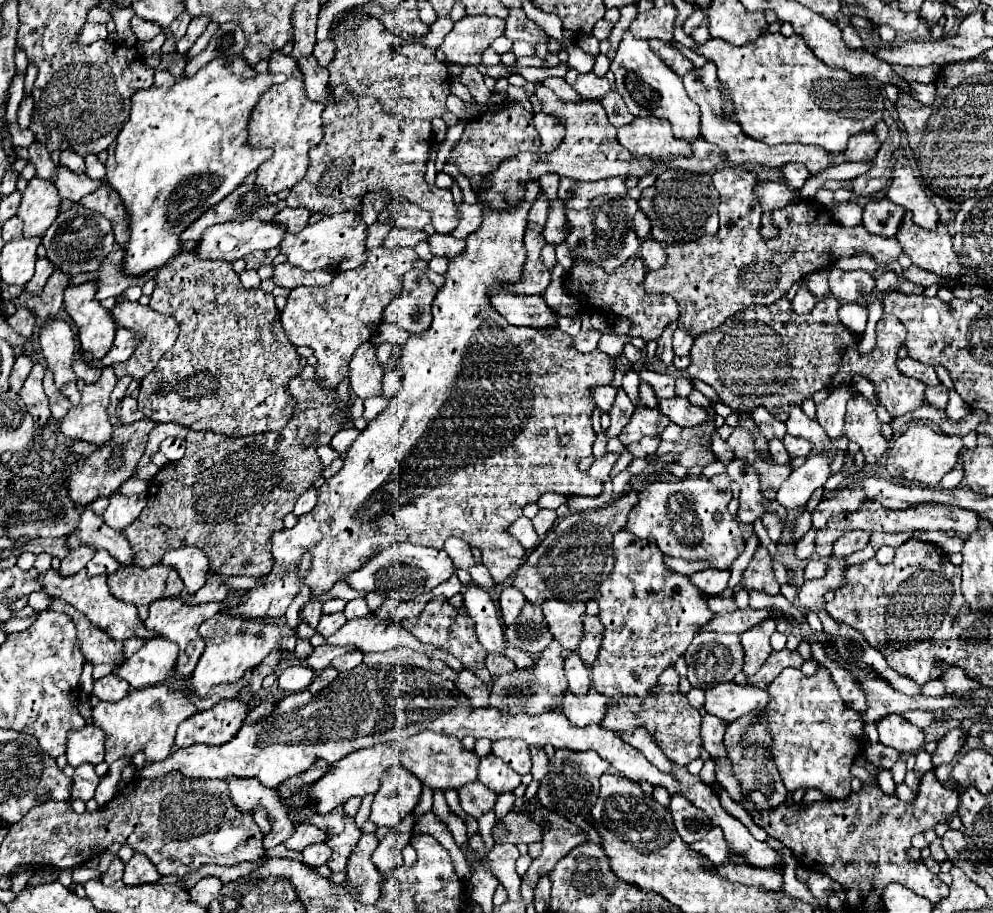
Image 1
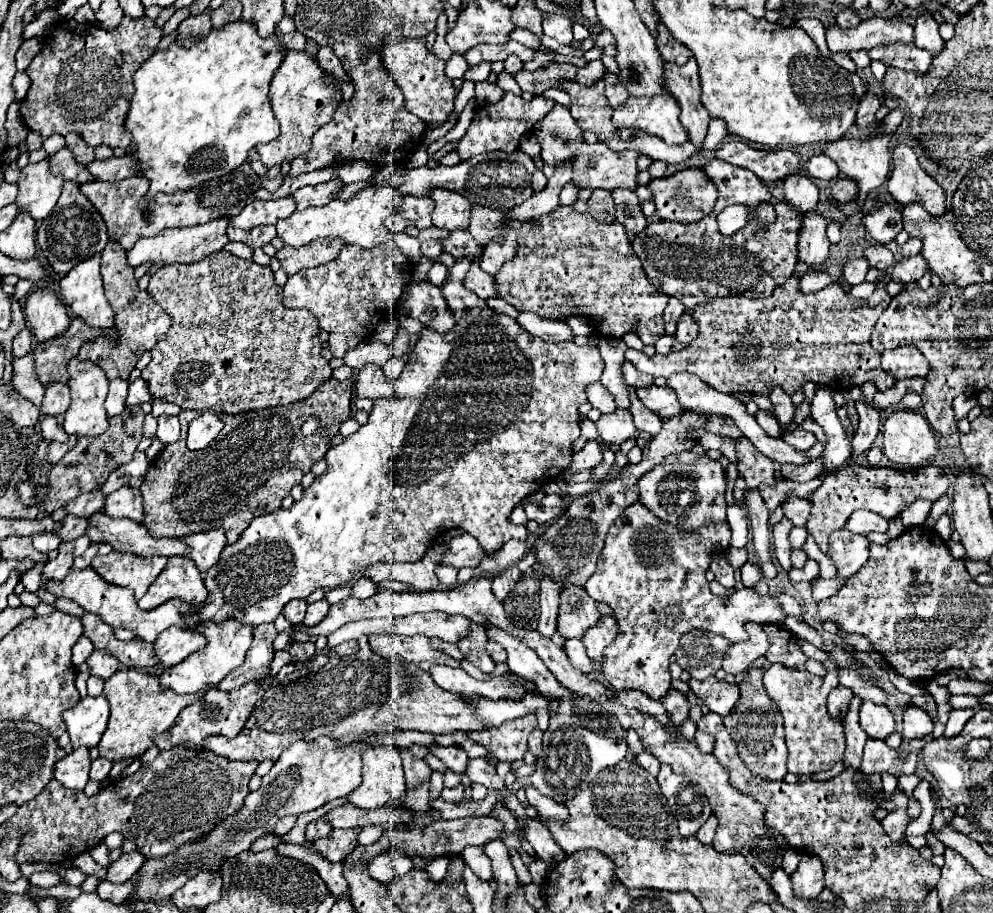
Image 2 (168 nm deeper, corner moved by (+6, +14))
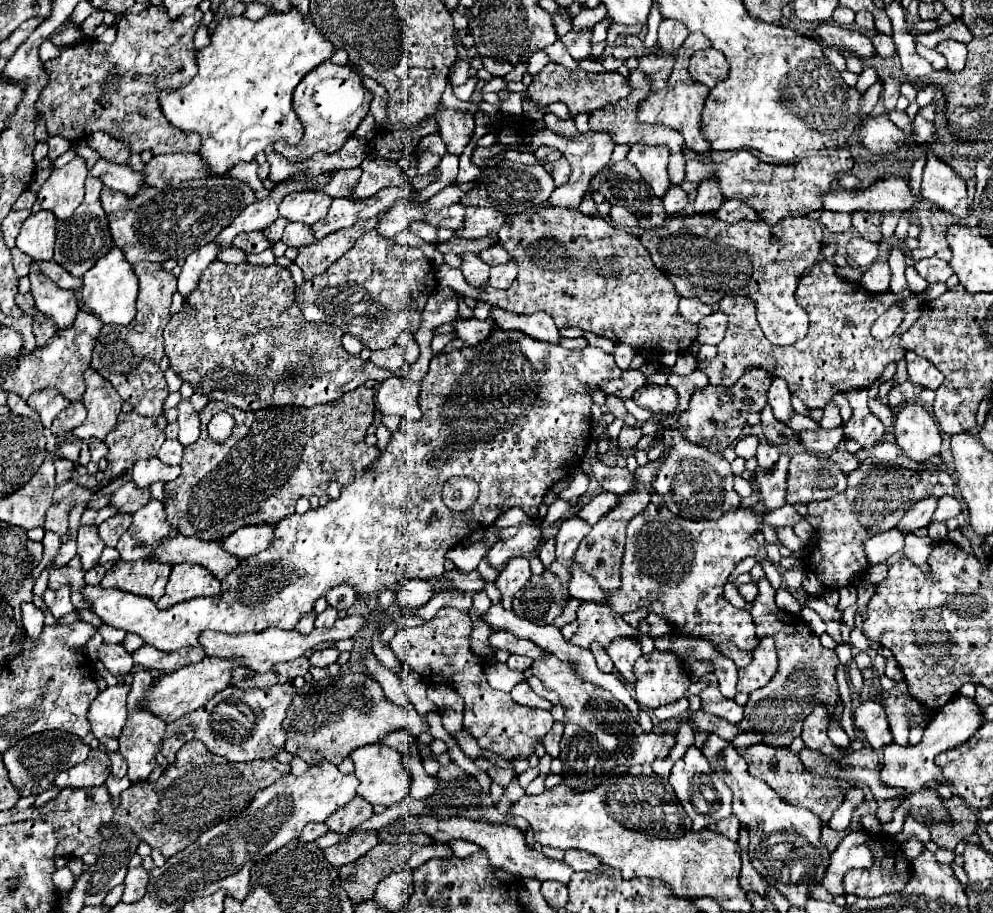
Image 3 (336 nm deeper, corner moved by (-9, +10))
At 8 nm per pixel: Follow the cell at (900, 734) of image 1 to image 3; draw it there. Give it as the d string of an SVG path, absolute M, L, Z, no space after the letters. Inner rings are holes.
M866 700L854 712L854 728L864 734L864 742L868 742L874 750L880 750L886 744L892 744L892 734L888 728L886 710L882 704Z

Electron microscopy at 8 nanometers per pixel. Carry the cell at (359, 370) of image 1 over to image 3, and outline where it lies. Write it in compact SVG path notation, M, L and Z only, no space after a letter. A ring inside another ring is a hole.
M392 376L380 382L376 390L378 410L382 414L396 414L402 420L420 420L420 382L412 382L402 376Z

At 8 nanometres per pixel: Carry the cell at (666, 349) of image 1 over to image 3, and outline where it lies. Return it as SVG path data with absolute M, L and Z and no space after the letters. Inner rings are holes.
M680 300L680 314L688 320L688 322L694 322L698 324L704 316L712 314L712 306L706 306L706 304L700 304L698 300Z

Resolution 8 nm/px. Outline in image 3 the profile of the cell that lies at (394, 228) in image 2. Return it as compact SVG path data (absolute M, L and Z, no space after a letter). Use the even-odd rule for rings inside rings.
M425 220L414 221L411 225L411 232L425 242L432 242L437 238L437 228Z

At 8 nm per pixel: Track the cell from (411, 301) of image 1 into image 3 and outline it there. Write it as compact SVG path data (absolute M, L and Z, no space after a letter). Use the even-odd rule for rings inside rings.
M456 320L454 322L454 330L458 334L460 340L464 340L468 346L476 346L480 340L486 340L488 338L488 332L492 332L494 324L490 320Z

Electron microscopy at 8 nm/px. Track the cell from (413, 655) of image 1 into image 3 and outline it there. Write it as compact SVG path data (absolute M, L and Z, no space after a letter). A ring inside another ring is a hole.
M442 608L434 620L418 628L398 630L390 640L390 648L396 652L400 664L408 664L410 670L418 672L424 680L436 676L438 682L450 684L464 698L464 728L472 732L478 744L486 750L502 754L512 760L516 756L528 758L534 752L534 746L550 732L554 718L548 710L532 710L516 704L510 694L496 692L486 682L486 660L476 656L470 648L470 632L474 622L466 614L450 614L458 610Z

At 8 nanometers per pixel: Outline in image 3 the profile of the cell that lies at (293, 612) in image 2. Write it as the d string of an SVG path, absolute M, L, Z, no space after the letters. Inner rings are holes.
M308 612L308 614L304 614L300 620L298 620L298 624L296 624L296 632L300 632L300 634L310 634L312 630L314 630L314 618L316 618L316 614L314 612Z

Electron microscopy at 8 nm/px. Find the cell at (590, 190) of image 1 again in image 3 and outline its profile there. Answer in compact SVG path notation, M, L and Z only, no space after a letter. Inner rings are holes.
M634 144L626 158L638 166L642 178L652 186L656 196L662 198L668 192L668 188L672 186L668 178L668 148Z

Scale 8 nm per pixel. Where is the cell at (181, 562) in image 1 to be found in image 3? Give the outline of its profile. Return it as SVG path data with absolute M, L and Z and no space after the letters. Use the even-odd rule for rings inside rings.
M262 524L262 526L244 526L236 530L232 536L222 540L222 546L244 560L256 552L262 552L272 542L274 542L274 524Z

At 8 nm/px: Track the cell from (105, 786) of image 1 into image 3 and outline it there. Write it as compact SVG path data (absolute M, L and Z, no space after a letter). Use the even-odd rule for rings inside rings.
M108 752L108 756L110 756L110 762L112 762L112 774L114 774L116 778L126 776L128 766L124 764L124 758L120 756L120 752Z

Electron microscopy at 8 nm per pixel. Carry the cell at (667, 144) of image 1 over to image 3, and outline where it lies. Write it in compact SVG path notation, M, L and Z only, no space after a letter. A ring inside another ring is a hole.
M701 32L690 33L688 40L684 40L684 44L678 48L678 58L676 58L676 64L674 64L674 70L672 70L672 76L668 80L668 86L650 94L638 108L638 120L644 122L644 124L664 124L664 126L670 126L670 128L676 128L684 140L686 140L686 146L690 150L694 150L696 154L706 154L710 152L710 144L708 140L700 134L700 128L698 128L698 122L700 122L700 114L702 114L702 106L704 106L704 100L708 98L708 92L710 88L700 84L700 82L694 82L688 74L688 60L690 56L696 52L696 50L703 50L711 47L710 41Z

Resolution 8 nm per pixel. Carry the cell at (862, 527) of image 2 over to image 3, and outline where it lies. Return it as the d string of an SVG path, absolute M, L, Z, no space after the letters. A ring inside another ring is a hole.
M926 496L924 500L916 502L902 518L902 522L898 524L898 528L906 530L906 532L914 532L918 528L926 528L932 522L934 510L938 506L938 498L936 496Z

